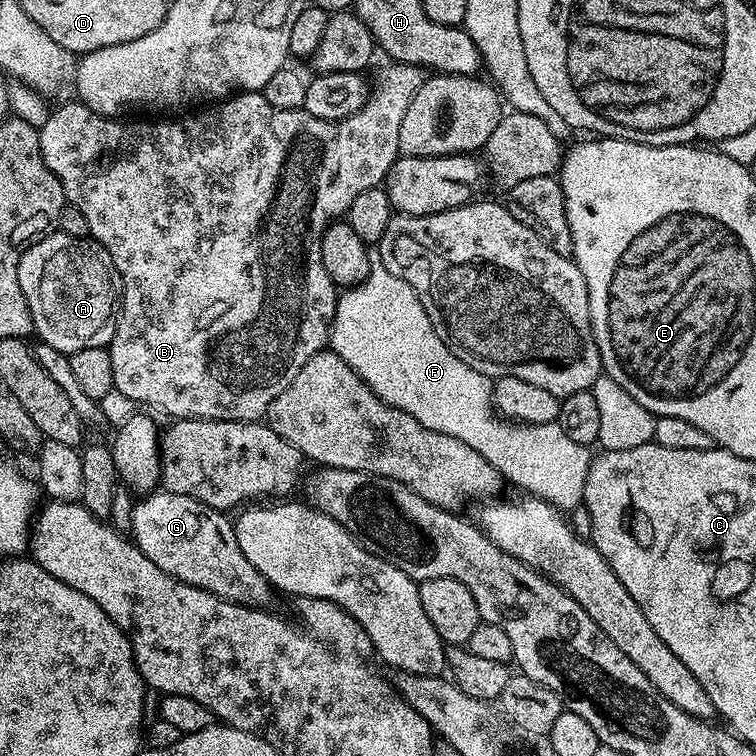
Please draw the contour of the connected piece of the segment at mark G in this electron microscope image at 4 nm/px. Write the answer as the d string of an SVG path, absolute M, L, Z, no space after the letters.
M156 490L147 498L137 499L133 503L130 536L136 548L142 550L142 554L146 554L146 558L150 558L150 562L154 562L154 566L158 566L158 570L162 570L168 576L178 578L190 586L201 588L235 604L245 604L247 608L267 609L271 605L268 603L272 600L274 589L267 578L258 574L254 566L250 566L246 554L242 554L233 521L227 520L228 518L216 508L192 500L188 496Z

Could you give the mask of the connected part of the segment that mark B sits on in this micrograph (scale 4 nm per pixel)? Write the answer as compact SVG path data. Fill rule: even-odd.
M388 62L388 65L377 74L376 81L374 79L371 81L368 100L362 106L362 110L358 110L341 120L314 118L309 112L303 110L298 112L294 110L274 110L274 106L270 106L270 102L266 102L263 91L237 92L219 102L213 103L211 106L205 107L203 110L196 110L191 114L181 115L184 116L181 120L156 120L153 124L148 120L132 120L136 118L105 118L79 102L64 102L49 111L46 122L38 130L42 158L49 170L58 178L58 182L62 182L65 201L78 206L78 210L82 210L82 215L85 216L86 222L90 226L91 239L98 241L108 251L110 258L114 258L114 266L122 278L124 295L120 298L120 316L116 319L116 329L114 330L112 343L107 347L110 354L110 362L114 366L115 391L126 394L126 398L133 400L137 406L149 404L150 407L157 408L160 412L165 412L168 418L251 420L256 422L261 418L267 417L270 402L274 402L274 398L278 398L278 394L282 394L282 390L286 390L286 386L290 386L290 382L294 382L294 377L297 376L298 370L302 370L302 366L306 366L306 362L310 362L310 358L314 358L314 354L325 351L330 344L330 333L332 330L332 319L336 313L338 288L337 285L333 284L330 274L326 274L326 266L322 266L322 234L328 229L329 224L339 221L347 213L350 202L354 202L354 198L358 198L358 194L362 194L362 190L370 190L383 185L390 166L401 155L400 147L398 146L398 130L402 130L402 118L406 114L406 106L410 106L410 98L414 98L416 91L424 85L425 79L425 69L419 64Z

